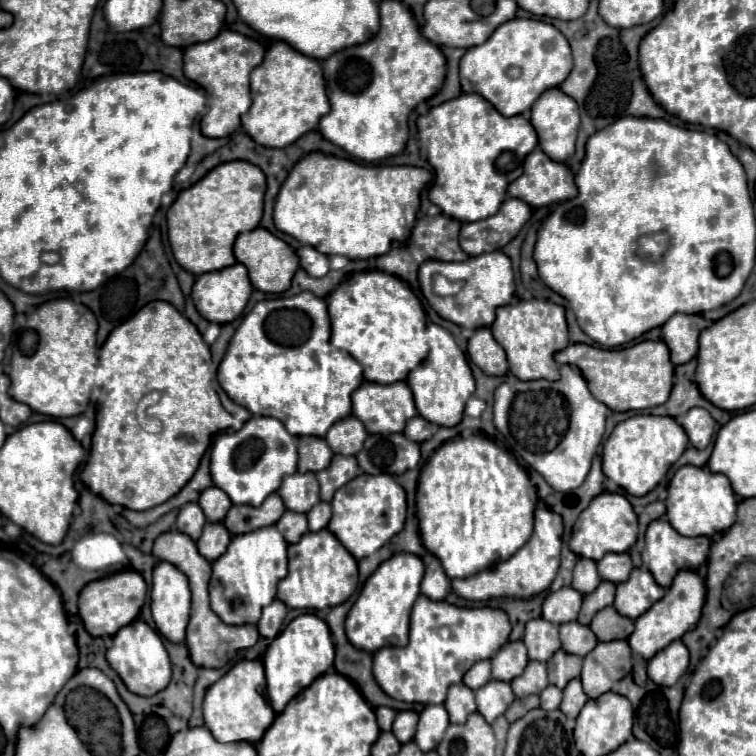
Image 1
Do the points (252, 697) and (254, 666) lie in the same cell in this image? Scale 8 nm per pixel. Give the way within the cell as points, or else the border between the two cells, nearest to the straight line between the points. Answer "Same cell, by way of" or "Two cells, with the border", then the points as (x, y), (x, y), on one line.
Same cell, by way of (250, 695)

